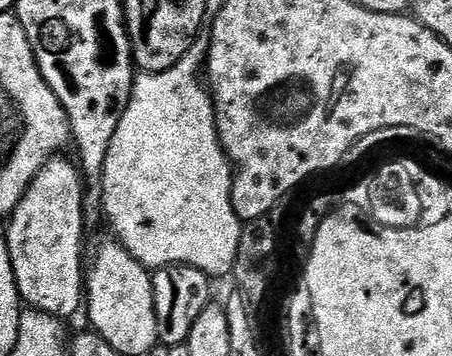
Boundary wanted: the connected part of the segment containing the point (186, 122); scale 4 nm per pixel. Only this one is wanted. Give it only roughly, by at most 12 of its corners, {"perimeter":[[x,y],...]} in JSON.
{"perimeter":[[200,37],[139,73],[103,213],[142,267],[230,276],[243,223]]}

